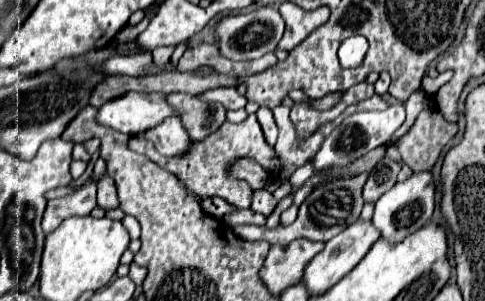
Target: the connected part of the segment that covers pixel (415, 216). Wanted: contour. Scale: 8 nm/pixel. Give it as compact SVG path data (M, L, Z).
M418 172L412 174L406 182L398 182L394 188L390 188L386 194L380 196L376 202L376 210L372 216L372 224L380 232L384 240L390 244L398 244L412 232L424 228L430 222L430 216L434 212L434 180L430 172Z

